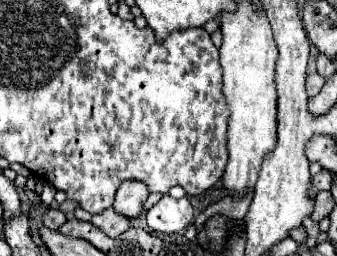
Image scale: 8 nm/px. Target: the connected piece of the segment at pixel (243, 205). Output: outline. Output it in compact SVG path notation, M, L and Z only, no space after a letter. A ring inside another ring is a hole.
M248 194L248 196L240 200L232 196L225 196L217 202L210 204L195 218L194 226L197 233L201 231L205 221L216 214L228 216L236 220L243 220L249 210L250 200L252 200L252 194Z

